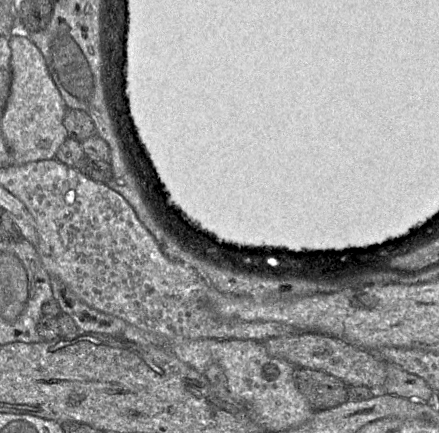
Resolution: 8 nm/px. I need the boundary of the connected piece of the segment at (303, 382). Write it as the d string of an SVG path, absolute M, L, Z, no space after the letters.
M296 368L294 382L315 411L334 408L348 399L348 386L323 371Z

